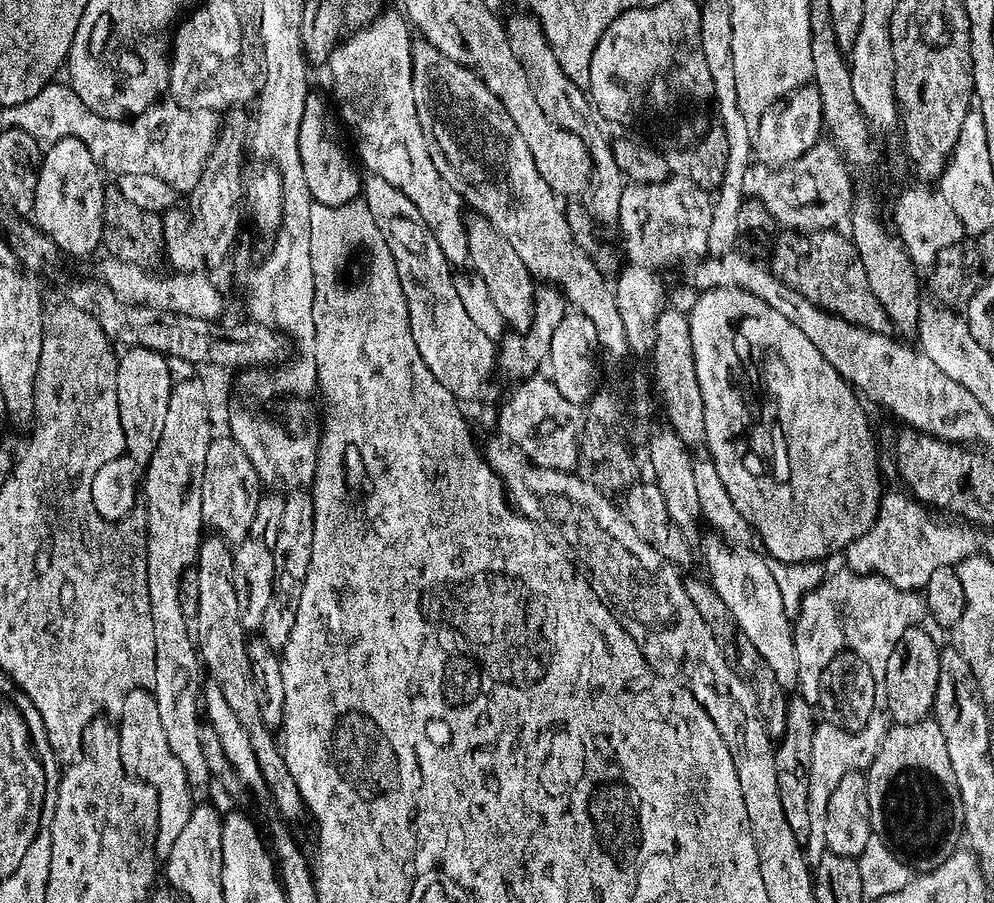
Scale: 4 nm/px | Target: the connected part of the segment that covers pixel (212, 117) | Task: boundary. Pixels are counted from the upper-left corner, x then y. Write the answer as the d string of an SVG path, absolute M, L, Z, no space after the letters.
M56 83L45 84L33 100L28 100L28 108L36 108L36 116L40 116L40 128L36 128L40 140L52 136L58 143L62 138L78 138L105 173L150 174L169 183L177 193L193 191L220 134L222 120L217 113L183 108L175 102L156 102L141 116L107 120L94 114L67 83Z

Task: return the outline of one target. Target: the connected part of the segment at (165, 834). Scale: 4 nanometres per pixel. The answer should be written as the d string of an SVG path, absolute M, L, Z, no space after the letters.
M136 689L128 692L118 706L119 712L120 761L129 776L143 781L156 791L156 855L160 858L167 858L170 854L170 846L174 846L178 833L182 831L182 826L186 826L188 814L194 807L192 791L186 782L186 772L182 770L182 762L178 762L178 758L174 758L174 750L170 750L170 746L166 742L166 730L162 730L162 721L158 718L158 706L154 702L151 691Z

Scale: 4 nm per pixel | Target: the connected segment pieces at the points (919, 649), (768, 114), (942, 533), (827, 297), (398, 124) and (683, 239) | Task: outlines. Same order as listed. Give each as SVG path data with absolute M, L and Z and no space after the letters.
M924 626L908 628L906 634L898 638L890 654L890 662L886 662L886 698L892 724L913 724L927 720L933 715L941 651L941 645L936 645L935 638Z
M814 86L796 89L785 102L772 103L754 126L752 153L753 159L769 171L779 171L789 166L808 149L819 143L823 131L821 98Z
M885 491L881 495L876 520L864 532L863 539L868 540L867 571L890 581L904 592L916 592L930 582L934 570L967 560L976 536L971 527L951 528L948 524L939 524L934 517L928 516L925 505L900 492Z
M837 229L812 232L807 235L806 248L802 251L803 235L796 231L781 231L771 245L772 254L768 269L784 285L790 286L792 290L798 291L803 297L815 302L820 308L826 309L832 315L836 315L836 308L878 308L882 310L882 304L874 295L874 290L867 281L866 270L863 269L861 255L858 254L851 237L839 233Z
M383 11L375 22L360 31L353 31L345 44L337 43L326 68L332 71L332 84L341 100L340 116L356 139L354 152L359 163L365 169L368 167L371 175L386 178L390 186L402 190L402 194L418 206L418 214L422 214L428 229L436 236L449 264L467 265L470 243L469 229L466 220L464 222L466 205L440 176L425 121L416 105L412 81L414 36L408 33L409 21L397 12Z
M686 172L669 175L663 183L627 183L620 199L618 232L624 242L627 260L692 260L708 254L714 200Z

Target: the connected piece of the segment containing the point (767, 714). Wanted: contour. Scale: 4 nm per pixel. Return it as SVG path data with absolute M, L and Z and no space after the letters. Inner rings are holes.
M685 579L684 589L686 594L690 594L690 602L694 602L698 614L702 614L702 622L706 622L706 626L710 626L710 634L718 642L728 665L736 671L738 678L742 678L742 682L746 682L746 686L750 686L762 722L766 726L766 734L772 741L779 742L786 730L786 714L788 713L789 701L786 689L776 680L774 670L770 670L770 666L766 666L766 661L762 658L762 654L758 654L757 649L752 651L752 664L744 664L744 660L740 660L740 656L748 656L750 638L746 638L746 634L740 632L738 622L728 618L724 619L724 616L728 616L730 609L726 606L726 602L722 602L722 598L718 598L718 594L712 589L712 585L707 579ZM722 618L725 620L724 622L722 622Z

